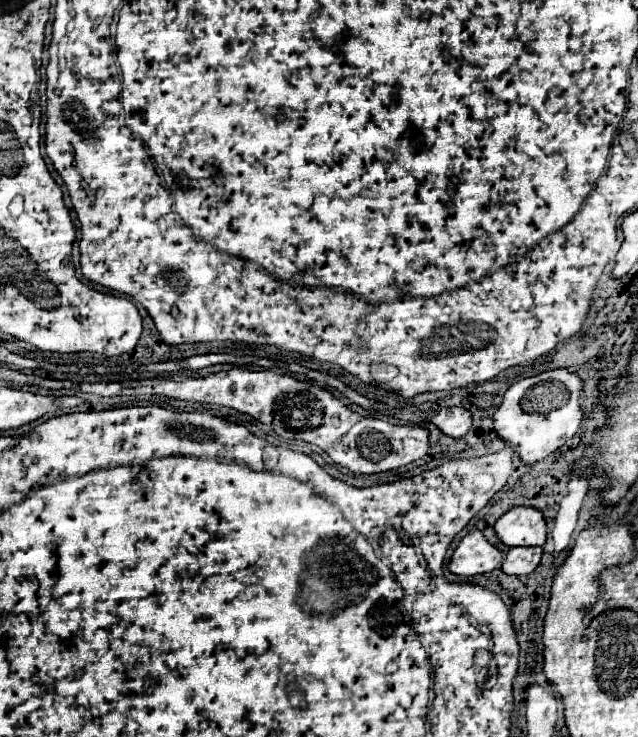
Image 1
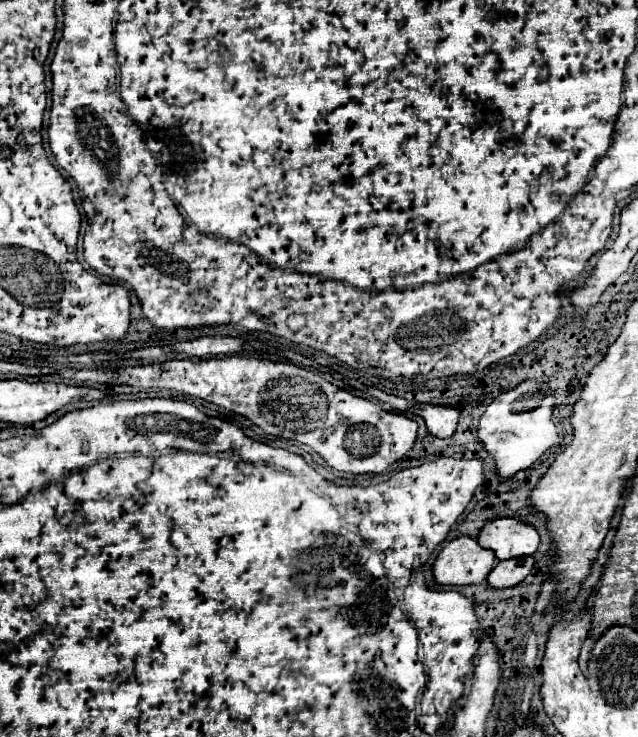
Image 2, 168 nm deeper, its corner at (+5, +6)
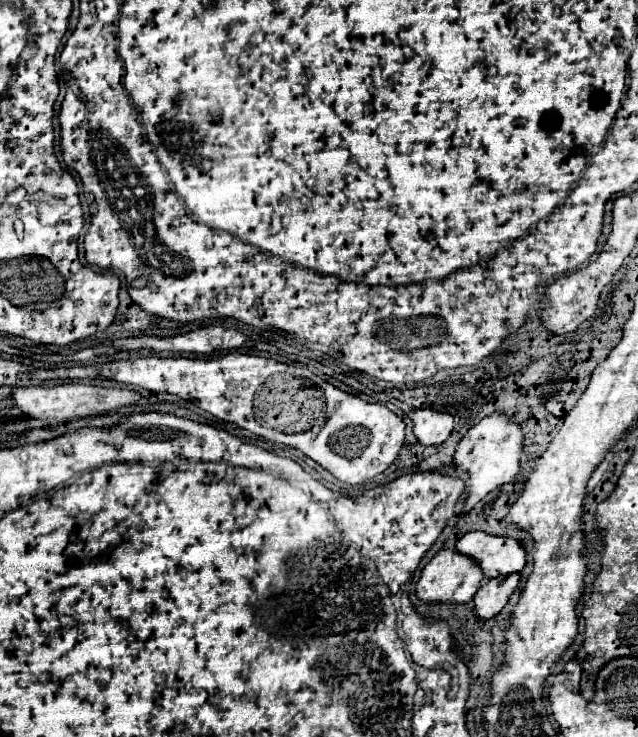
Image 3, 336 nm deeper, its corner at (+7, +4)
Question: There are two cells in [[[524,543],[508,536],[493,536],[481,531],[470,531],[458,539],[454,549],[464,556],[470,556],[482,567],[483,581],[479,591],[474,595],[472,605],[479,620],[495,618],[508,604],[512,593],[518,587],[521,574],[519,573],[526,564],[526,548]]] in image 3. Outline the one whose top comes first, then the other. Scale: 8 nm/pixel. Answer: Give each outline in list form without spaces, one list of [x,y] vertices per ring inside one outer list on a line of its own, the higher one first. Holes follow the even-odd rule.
[[[470,531],[458,539],[454,549],[479,563],[485,579],[497,579],[498,575],[522,571],[527,561],[524,546],[516,538]]]
[[[521,574],[498,575],[497,579],[485,579],[474,595],[472,605],[479,620],[495,618],[508,604],[520,582]]]

